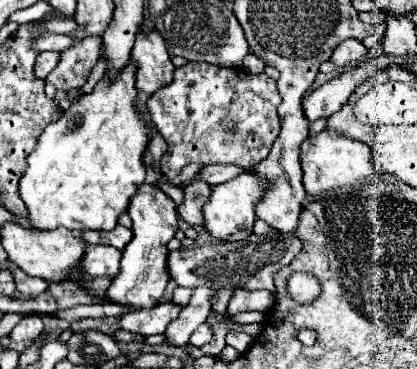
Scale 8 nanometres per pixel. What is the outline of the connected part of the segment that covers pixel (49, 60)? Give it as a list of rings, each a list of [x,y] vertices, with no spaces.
[[[40,52],[36,58],[36,68],[34,68],[34,76],[36,78],[46,78],[56,64],[60,62],[60,54],[58,52]]]

